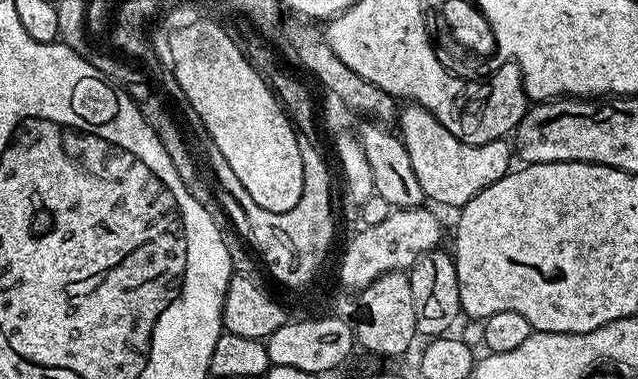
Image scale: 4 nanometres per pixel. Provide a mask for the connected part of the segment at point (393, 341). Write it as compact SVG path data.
M401 270L398 272L387 272L370 286L366 286L360 293L360 317L354 320L354 340L368 352L373 352L376 356L400 356L412 344L412 339L417 339L416 315L414 314L414 294L410 294L410 282L408 272Z

